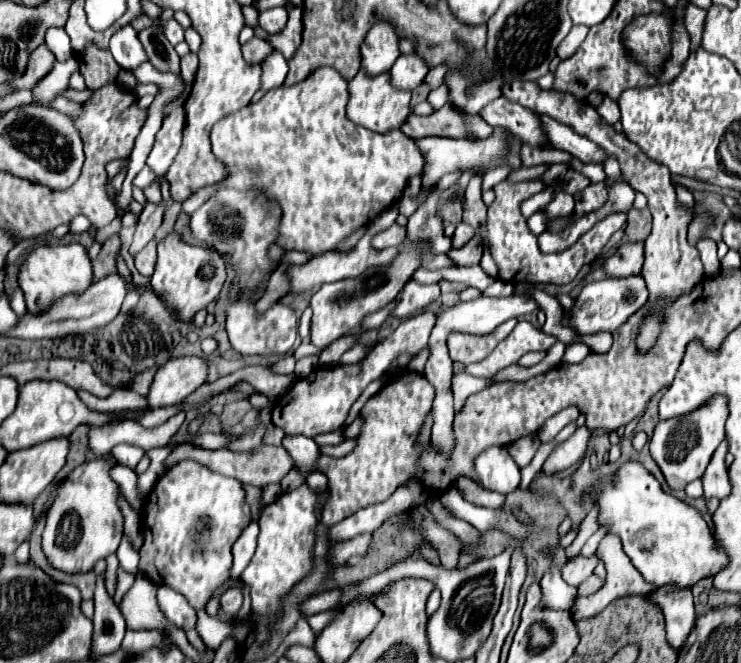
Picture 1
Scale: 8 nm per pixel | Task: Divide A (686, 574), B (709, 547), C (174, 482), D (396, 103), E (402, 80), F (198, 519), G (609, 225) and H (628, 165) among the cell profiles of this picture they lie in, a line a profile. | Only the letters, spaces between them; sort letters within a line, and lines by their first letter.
A B
C F
D
E
G
H

